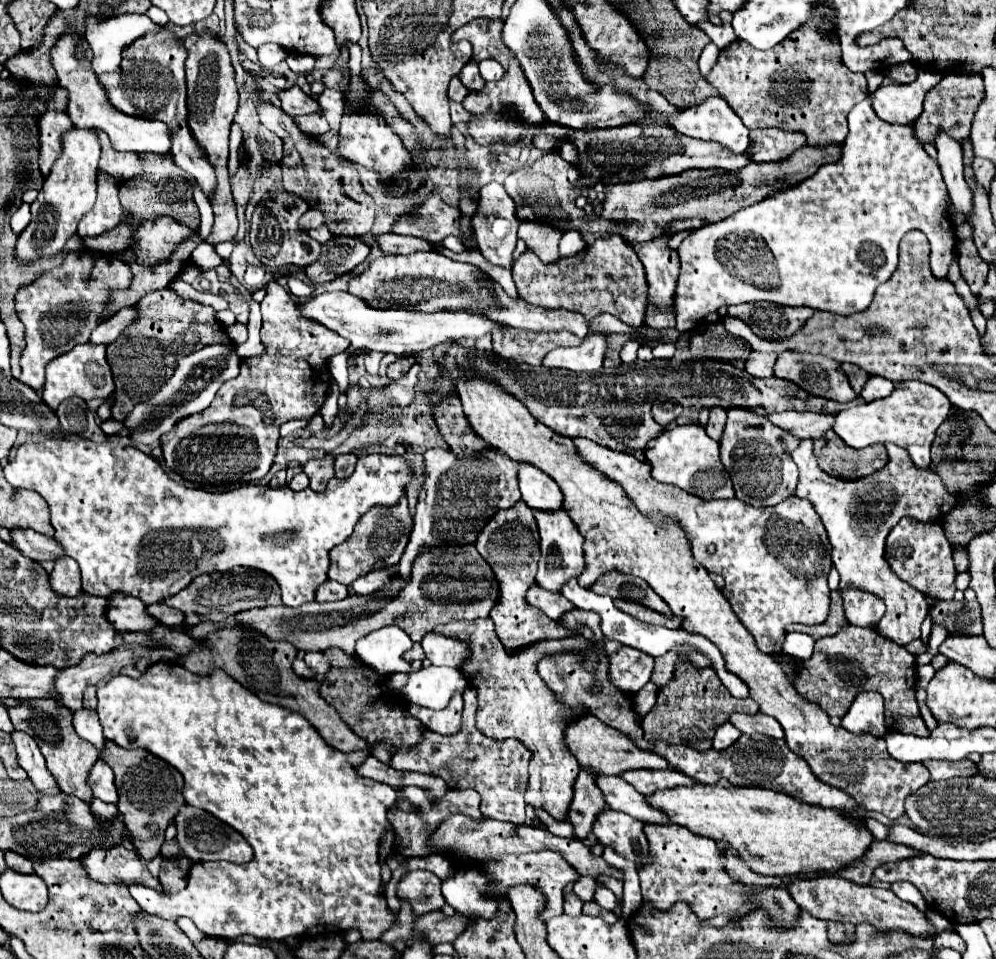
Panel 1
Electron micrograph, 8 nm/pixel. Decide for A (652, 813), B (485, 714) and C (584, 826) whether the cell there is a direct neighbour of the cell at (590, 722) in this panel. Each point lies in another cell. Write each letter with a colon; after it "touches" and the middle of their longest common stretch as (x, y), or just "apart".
A: touches (609, 774)
B: touches (569, 746)
C: touches (590, 768)

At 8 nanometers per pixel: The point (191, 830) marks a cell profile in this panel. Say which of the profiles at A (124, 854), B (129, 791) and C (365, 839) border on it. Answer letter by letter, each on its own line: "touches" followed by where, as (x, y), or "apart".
A: apart
B: touches (178, 811)
C: touches (232, 828)

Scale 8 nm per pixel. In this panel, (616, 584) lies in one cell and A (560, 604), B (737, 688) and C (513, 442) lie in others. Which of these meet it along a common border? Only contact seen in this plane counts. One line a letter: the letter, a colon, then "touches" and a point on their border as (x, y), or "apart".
A: apart
B: touches (600, 595)
C: touches (635, 577)

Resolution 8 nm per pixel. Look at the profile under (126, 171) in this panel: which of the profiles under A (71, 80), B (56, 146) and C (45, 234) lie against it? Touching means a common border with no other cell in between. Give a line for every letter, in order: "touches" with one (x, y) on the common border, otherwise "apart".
A: touches (114, 147)
B: apart
C: touches (100, 149)

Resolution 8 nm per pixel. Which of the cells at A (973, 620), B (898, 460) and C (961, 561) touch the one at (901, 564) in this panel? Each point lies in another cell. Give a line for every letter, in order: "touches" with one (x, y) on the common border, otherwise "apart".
A: touches (942, 599)
B: touches (889, 564)
C: touches (953, 559)

